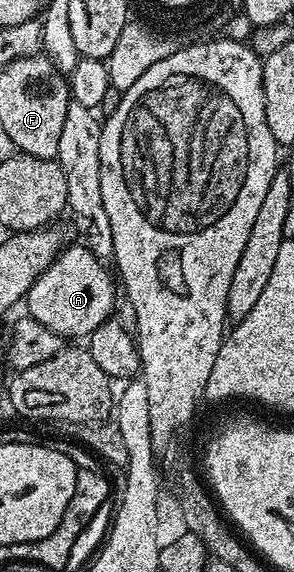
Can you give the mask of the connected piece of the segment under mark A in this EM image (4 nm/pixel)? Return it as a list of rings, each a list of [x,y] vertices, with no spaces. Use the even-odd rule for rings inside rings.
[[[85,245],[65,246],[29,289],[26,296],[27,314],[33,315],[39,323],[46,325],[46,329],[54,329],[54,333],[65,337],[91,335],[94,329],[98,329],[98,325],[113,318],[118,306],[117,280],[113,272],[108,272],[104,267],[105,260],[96,256]]]

